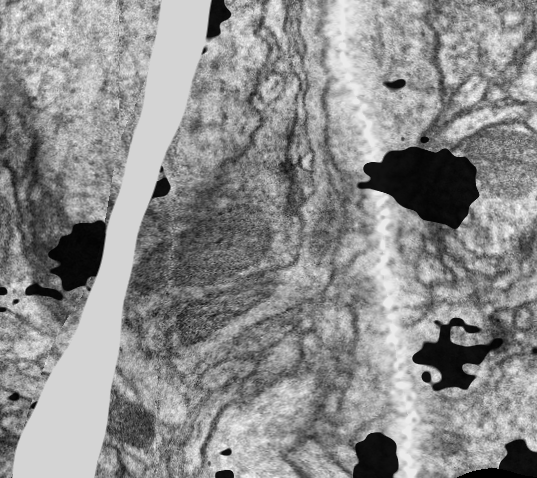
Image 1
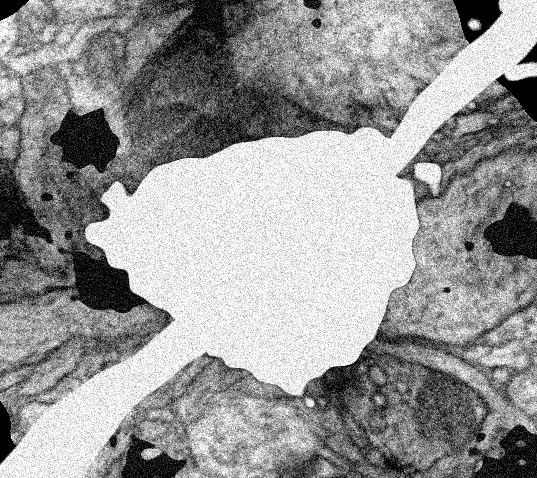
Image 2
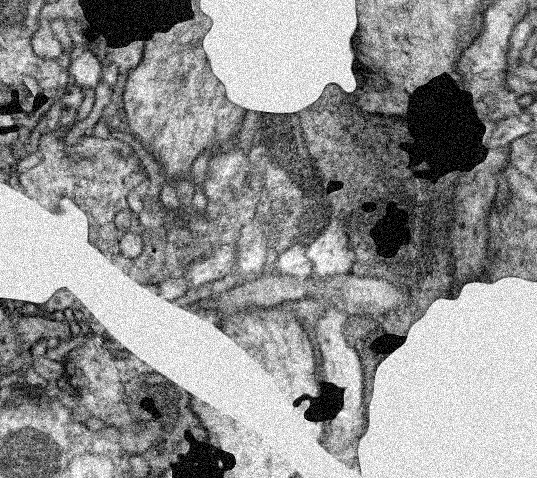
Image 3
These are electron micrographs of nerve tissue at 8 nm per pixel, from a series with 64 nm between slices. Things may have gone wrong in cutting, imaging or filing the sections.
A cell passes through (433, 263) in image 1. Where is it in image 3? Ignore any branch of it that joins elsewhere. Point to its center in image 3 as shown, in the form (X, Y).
(218, 260)

